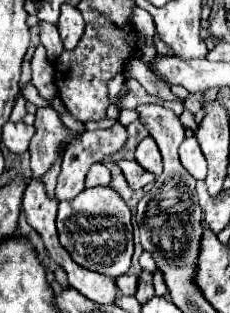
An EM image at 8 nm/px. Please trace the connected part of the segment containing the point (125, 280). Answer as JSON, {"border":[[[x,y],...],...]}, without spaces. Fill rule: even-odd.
{"border":[[[125,274],[125,276],[117,278],[117,284],[119,284],[119,288],[121,288],[121,294],[125,294],[125,296],[135,296],[135,292],[137,292],[137,282],[139,282],[139,276],[129,276],[129,274]]]}

